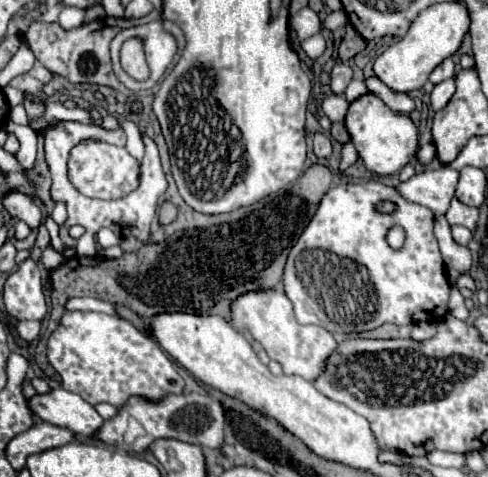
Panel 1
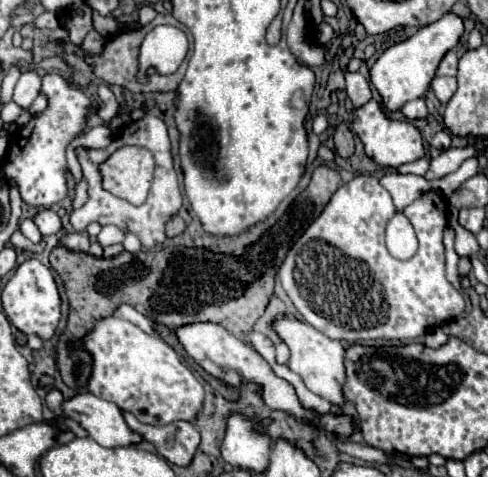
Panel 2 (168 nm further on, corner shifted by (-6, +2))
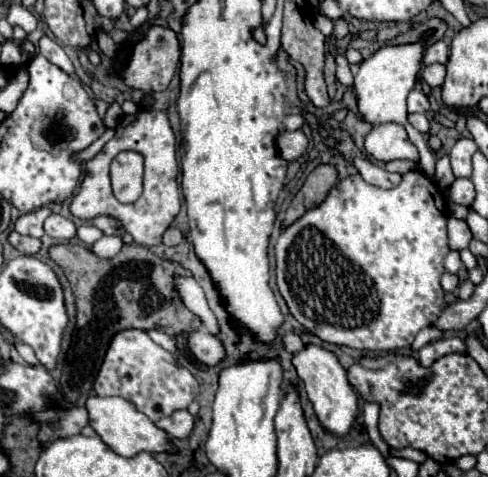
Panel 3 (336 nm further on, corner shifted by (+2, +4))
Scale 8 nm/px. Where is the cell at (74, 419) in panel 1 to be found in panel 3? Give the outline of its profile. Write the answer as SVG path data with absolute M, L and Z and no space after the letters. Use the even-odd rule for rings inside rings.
M92 395L86 399L86 411L90 415L90 427L96 431L96 435L118 455L122 457L134 457L140 451L158 453L172 449L168 443L168 435L158 429L144 413L136 411L126 399L122 397L98 397Z

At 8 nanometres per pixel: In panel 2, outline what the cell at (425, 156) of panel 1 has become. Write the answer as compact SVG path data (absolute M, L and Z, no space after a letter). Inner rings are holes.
M440 131L440 133L436 133L436 135L432 137L430 145L432 145L434 149L440 149L440 151L448 149L448 147L450 147L450 133L448 133L448 131Z

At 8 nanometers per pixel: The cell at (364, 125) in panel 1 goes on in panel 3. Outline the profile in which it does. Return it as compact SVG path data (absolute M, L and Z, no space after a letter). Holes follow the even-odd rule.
M382 123L372 127L366 135L366 153L378 161L394 161L394 159L408 159L418 163L420 155L418 149L410 143L406 129L398 123Z

